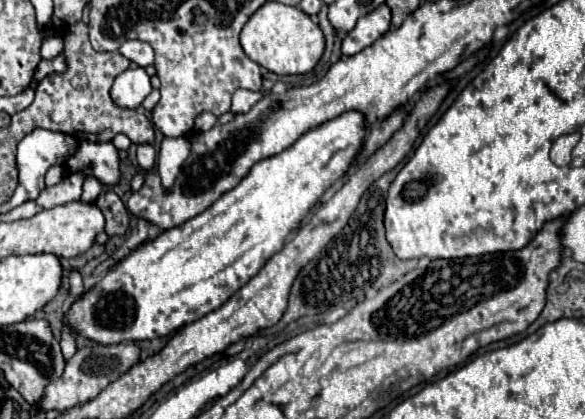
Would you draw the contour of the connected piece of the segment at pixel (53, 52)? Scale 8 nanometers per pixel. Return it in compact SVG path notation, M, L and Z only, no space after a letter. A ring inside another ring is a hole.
M49 37L43 41L43 47L41 47L41 57L43 59L53 59L61 53L63 49L63 39L61 37Z

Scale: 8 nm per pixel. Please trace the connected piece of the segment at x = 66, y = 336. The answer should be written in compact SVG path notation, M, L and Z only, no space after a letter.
M65 327L63 329L63 337L61 337L61 351L63 351L63 357L69 359L73 357L73 353L77 351L75 349L75 335L71 335L71 331Z

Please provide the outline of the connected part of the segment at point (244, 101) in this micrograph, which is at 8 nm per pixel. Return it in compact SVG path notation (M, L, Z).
M237 89L237 93L233 95L231 111L233 111L233 113L247 113L261 97L263 97L263 93L247 91L247 89Z

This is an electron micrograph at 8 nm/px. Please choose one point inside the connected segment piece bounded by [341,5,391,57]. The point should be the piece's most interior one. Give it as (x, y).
(369, 28)

